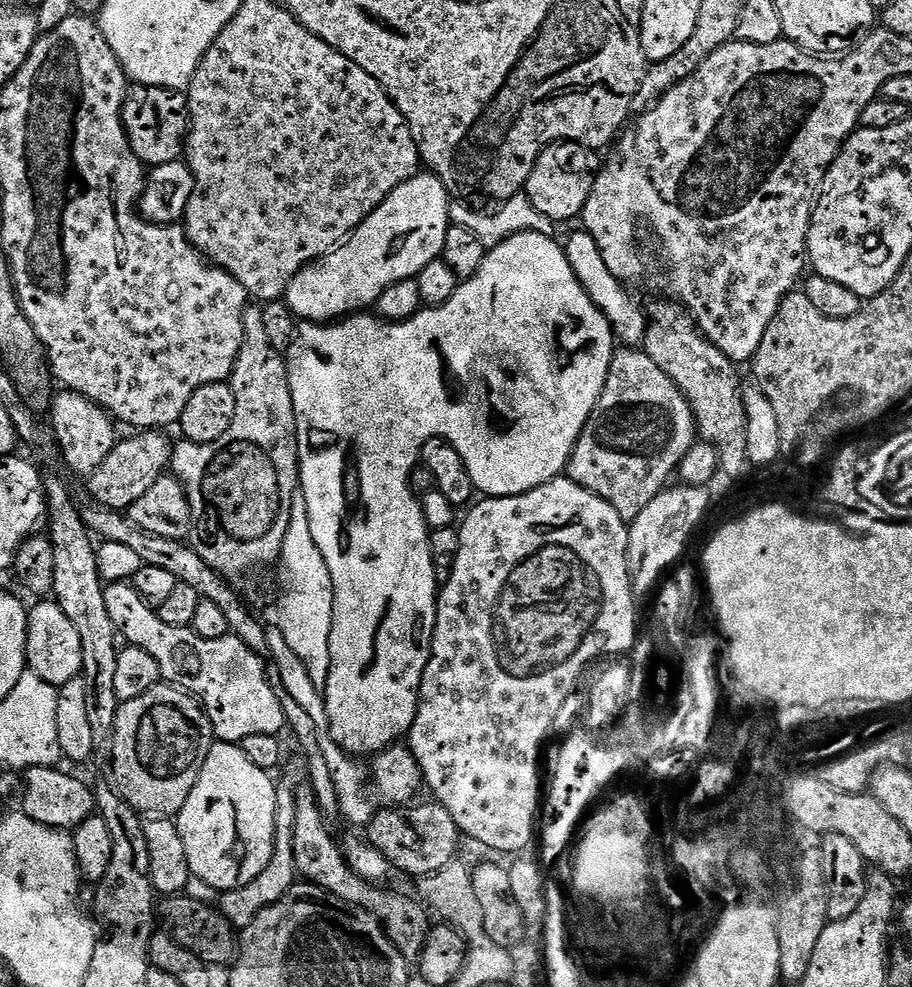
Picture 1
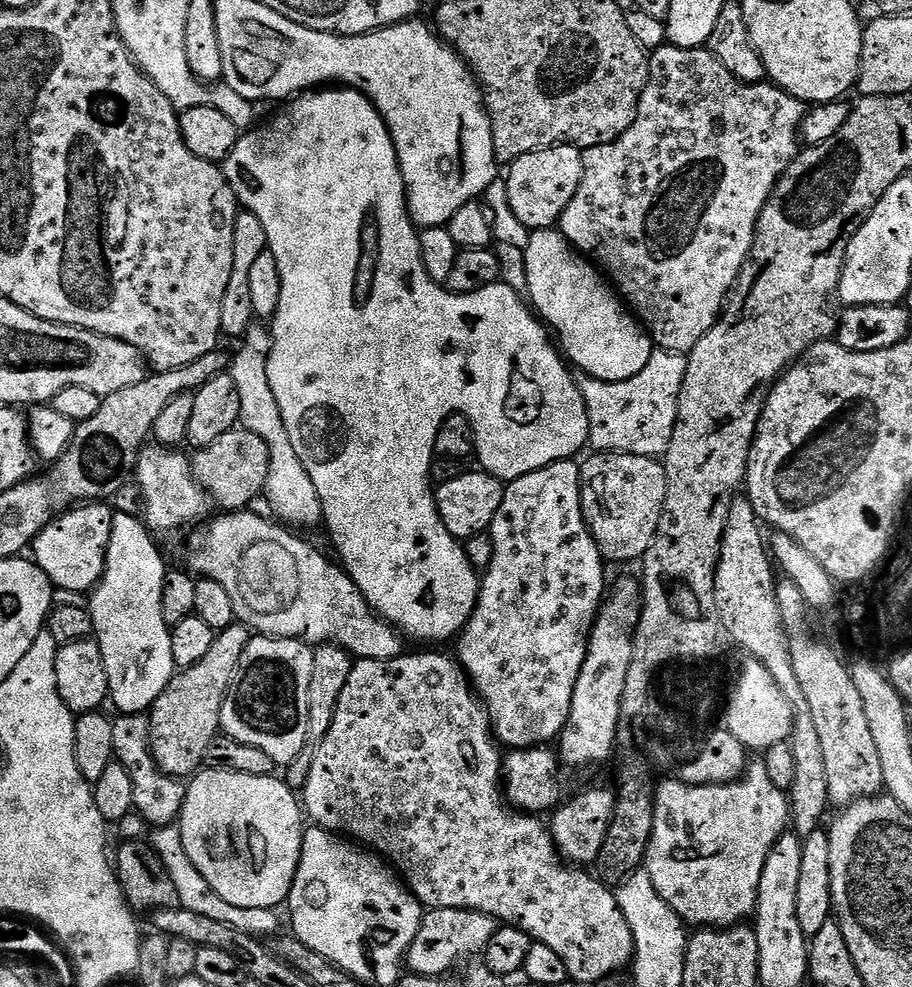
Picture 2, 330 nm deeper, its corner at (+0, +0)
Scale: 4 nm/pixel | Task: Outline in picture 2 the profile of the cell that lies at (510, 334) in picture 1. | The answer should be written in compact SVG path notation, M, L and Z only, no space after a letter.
M332 86L327 90L309 90L297 95L284 107L288 106L269 124L261 123L247 134L241 135L234 150L230 150L228 157L222 161L224 177L234 190L239 207L254 213L258 222L266 226L268 251L274 254L278 270L282 274L282 298L278 302L275 316L270 320L270 390L274 390L274 398L278 398L278 408L282 410L282 420L286 422L290 442L298 453L298 458L302 458L302 466L306 466L306 474L310 474L314 490L318 490L318 498L324 511L323 523L328 524L332 544L340 555L339 563L358 586L358 590L362 590L372 611L383 616L405 637L413 636L416 640L448 640L452 636L453 639L459 637L468 624L468 619L474 614L480 597L482 576L464 553L464 544L452 536L450 530L446 530L436 509L432 462L442 422L457 414L467 416L473 422L488 420L488 432L496 436L496 452L500 455L499 471L504 474L521 472L525 476L559 460L579 457L579 452L589 447L590 422L586 402L575 384L575 378L561 349L554 343L549 329L521 293L520 297L505 282L491 284L477 292L450 292L445 285L437 284L430 278L430 274L426 274L426 266L422 262L420 232L408 212L408 196L404 193L404 179L396 147L384 115L377 110L370 97L357 92L355 88Z

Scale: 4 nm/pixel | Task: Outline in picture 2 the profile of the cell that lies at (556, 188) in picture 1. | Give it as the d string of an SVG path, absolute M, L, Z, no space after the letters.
M557 144L555 148L543 148L507 165L506 183L510 194L510 206L518 222L530 230L551 228L559 225L560 216L570 206L584 173L584 154L571 144Z

